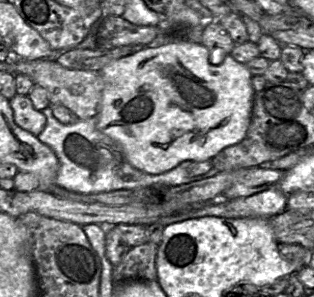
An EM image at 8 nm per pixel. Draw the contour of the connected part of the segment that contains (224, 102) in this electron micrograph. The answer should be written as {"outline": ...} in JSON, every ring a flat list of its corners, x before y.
{"outline":[[164,41,134,54,111,60,99,71,104,80,104,89,98,113,94,116,97,120,97,128,120,146,126,159,134,168,149,174,165,173,183,161,202,162,211,160,226,147,235,145,245,138,251,121,253,101,256,94,251,83,253,76,245,64,236,61,230,54,221,58,216,58,216,55,217,53,210,52,201,43]]}

